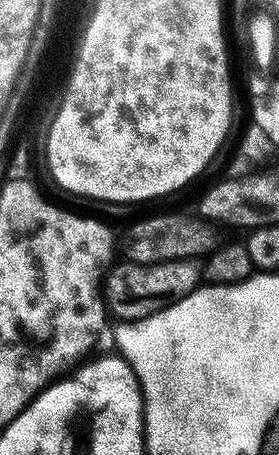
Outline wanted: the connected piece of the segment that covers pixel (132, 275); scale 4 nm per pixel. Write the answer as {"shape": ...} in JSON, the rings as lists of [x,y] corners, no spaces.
{"shape":[[[167,260],[161,264],[123,263],[117,263],[107,273],[106,300],[110,305],[111,315],[113,312],[114,315],[120,316],[116,318],[124,322],[144,320],[147,316],[161,312],[174,301],[195,292],[202,284],[202,268],[196,260]]]}

